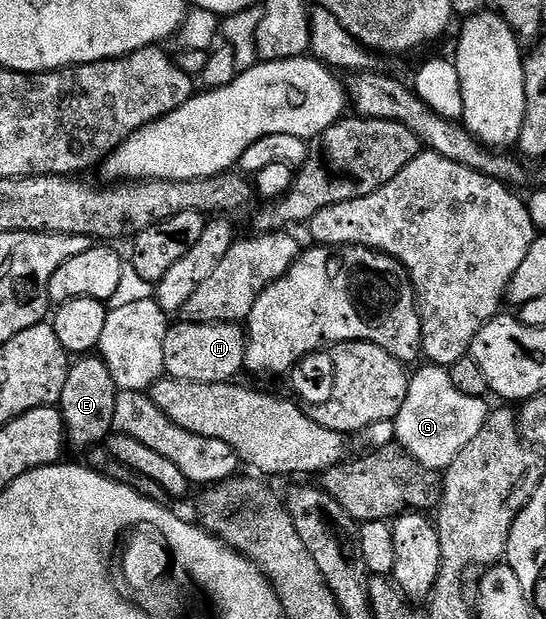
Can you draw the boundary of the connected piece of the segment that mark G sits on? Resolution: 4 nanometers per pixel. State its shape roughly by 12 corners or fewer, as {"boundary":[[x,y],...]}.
{"boundary":[[449,372],[414,373],[395,442],[444,471],[480,433],[485,398]]}

